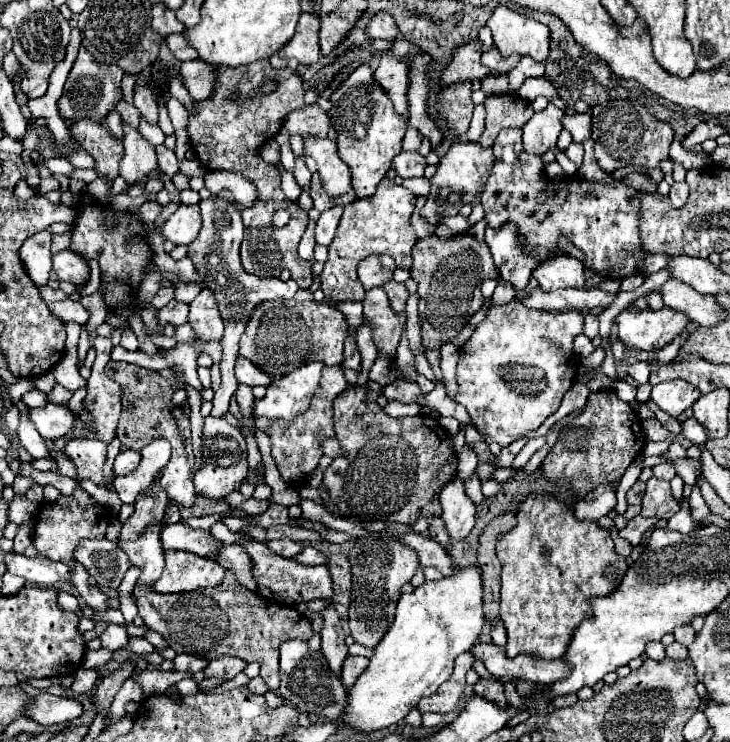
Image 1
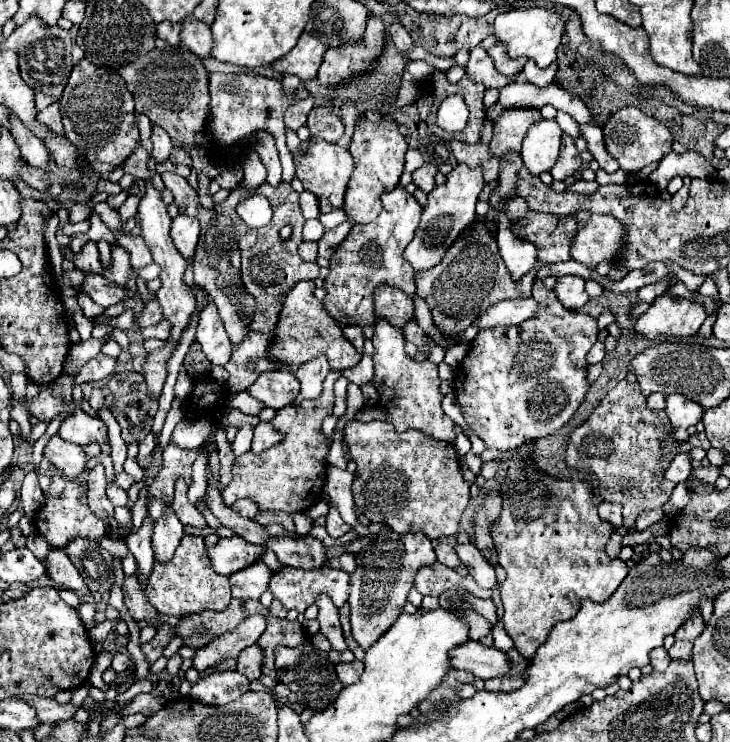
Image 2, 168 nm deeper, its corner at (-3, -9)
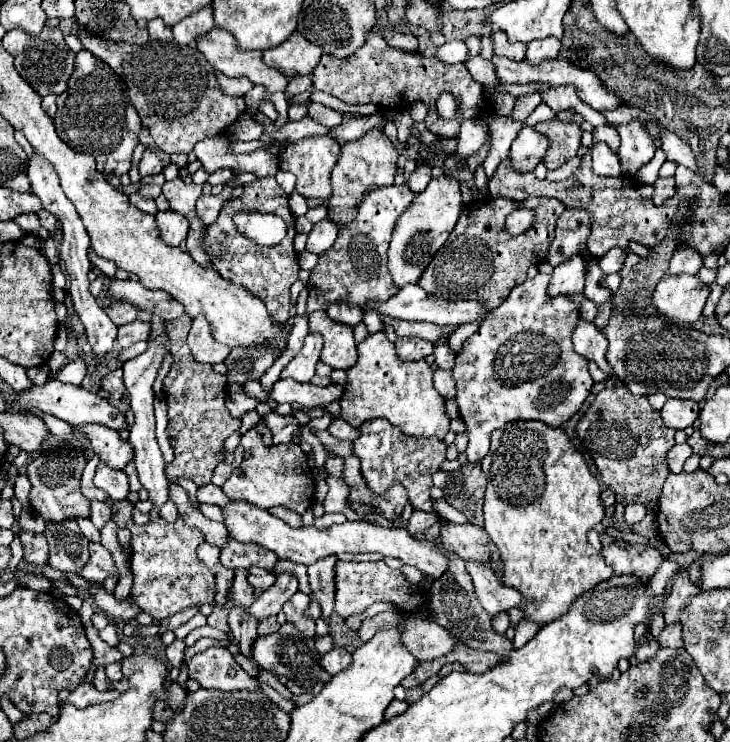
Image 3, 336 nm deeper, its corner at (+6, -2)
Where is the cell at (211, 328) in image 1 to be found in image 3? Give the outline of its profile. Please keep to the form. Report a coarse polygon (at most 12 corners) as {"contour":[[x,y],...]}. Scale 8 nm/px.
{"contour":[[203,315],[193,319],[187,337],[199,363],[223,363],[231,349],[219,345]]}

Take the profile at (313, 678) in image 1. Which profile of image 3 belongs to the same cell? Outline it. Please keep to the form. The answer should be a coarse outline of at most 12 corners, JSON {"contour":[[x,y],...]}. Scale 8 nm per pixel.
{"contour":[[291,623],[257,637],[253,661],[303,685],[331,679]]}

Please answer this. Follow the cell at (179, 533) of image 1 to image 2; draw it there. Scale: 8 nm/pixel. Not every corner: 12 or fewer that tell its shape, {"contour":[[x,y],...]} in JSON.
{"contour":[[240,536],[206,548],[218,574],[256,562],[264,548]]}

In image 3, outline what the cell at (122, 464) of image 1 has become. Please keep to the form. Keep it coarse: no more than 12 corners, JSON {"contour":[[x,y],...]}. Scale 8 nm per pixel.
{"contour":[[97,465],[93,485],[107,491],[113,501],[129,495],[123,471]]}

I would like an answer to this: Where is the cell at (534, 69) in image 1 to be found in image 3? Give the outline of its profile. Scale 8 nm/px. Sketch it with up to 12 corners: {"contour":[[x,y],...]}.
{"contour":[[555,37],[535,39],[527,45],[527,61],[555,59],[561,41]]}

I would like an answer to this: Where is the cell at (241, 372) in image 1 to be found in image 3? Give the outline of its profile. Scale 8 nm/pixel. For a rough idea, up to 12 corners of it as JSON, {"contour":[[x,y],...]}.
{"contour":[[279,379],[271,399],[293,409],[341,401],[343,385],[315,387]]}

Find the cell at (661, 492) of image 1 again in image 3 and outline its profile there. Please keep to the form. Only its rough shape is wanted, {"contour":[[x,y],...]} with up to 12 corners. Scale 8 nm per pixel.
{"contour":[[639,503],[627,505],[627,525],[639,523],[647,509]]}

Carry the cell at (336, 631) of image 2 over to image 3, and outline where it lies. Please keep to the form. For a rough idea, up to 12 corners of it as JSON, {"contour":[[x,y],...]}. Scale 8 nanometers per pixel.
{"contour":[[337,557],[309,565],[311,599],[329,621],[335,603]]}

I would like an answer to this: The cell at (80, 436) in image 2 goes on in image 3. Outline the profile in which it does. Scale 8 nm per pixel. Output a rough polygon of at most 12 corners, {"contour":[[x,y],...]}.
{"contour":[[81,425],[95,455],[123,471],[133,461],[131,443],[103,425]]}

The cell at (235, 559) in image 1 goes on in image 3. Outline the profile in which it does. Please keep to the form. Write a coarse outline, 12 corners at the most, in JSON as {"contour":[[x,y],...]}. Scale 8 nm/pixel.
{"contour":[[249,569],[249,583],[265,591],[275,583],[271,571]]}

